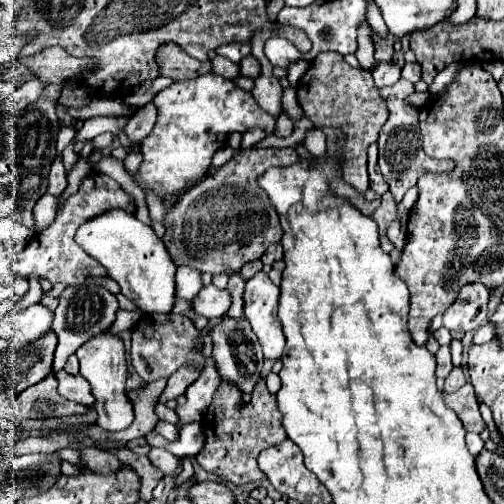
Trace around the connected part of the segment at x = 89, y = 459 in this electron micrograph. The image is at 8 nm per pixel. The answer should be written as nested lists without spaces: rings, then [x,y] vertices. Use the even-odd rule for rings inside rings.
[[[82,446],[82,448],[76,448],[76,450],[78,450],[80,458],[84,460],[84,464],[94,472],[108,472],[108,470],[116,472],[120,468],[120,460],[114,454],[102,450],[102,448]]]

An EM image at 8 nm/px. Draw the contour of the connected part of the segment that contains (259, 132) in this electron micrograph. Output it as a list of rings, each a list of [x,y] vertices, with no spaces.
[[[252,128],[252,130],[246,130],[244,136],[242,136],[242,150],[248,150],[252,146],[256,146],[260,140],[266,138],[266,132],[262,128]]]

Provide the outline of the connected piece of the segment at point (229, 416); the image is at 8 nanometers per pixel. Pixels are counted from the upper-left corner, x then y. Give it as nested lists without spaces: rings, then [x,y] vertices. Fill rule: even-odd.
[[[260,378],[256,390],[252,392],[252,400],[242,404],[242,392],[232,386],[232,382],[222,382],[210,402],[204,418],[202,428],[206,434],[206,444],[198,454],[198,464],[206,470],[216,474],[222,482],[232,486],[246,486],[266,480],[264,472],[258,468],[258,454],[274,444],[286,440],[284,428],[280,426],[280,412],[276,406],[274,394],[266,390],[266,380]],[[240,418],[250,420],[248,426],[240,426]]]

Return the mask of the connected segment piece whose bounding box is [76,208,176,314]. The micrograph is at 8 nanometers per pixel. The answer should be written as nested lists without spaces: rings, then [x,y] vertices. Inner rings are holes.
[[[112,208],[96,218],[90,218],[78,228],[76,242],[106,268],[108,276],[118,282],[120,292],[142,308],[142,312],[168,314],[172,310],[176,266],[156,232],[134,214],[122,208]]]

